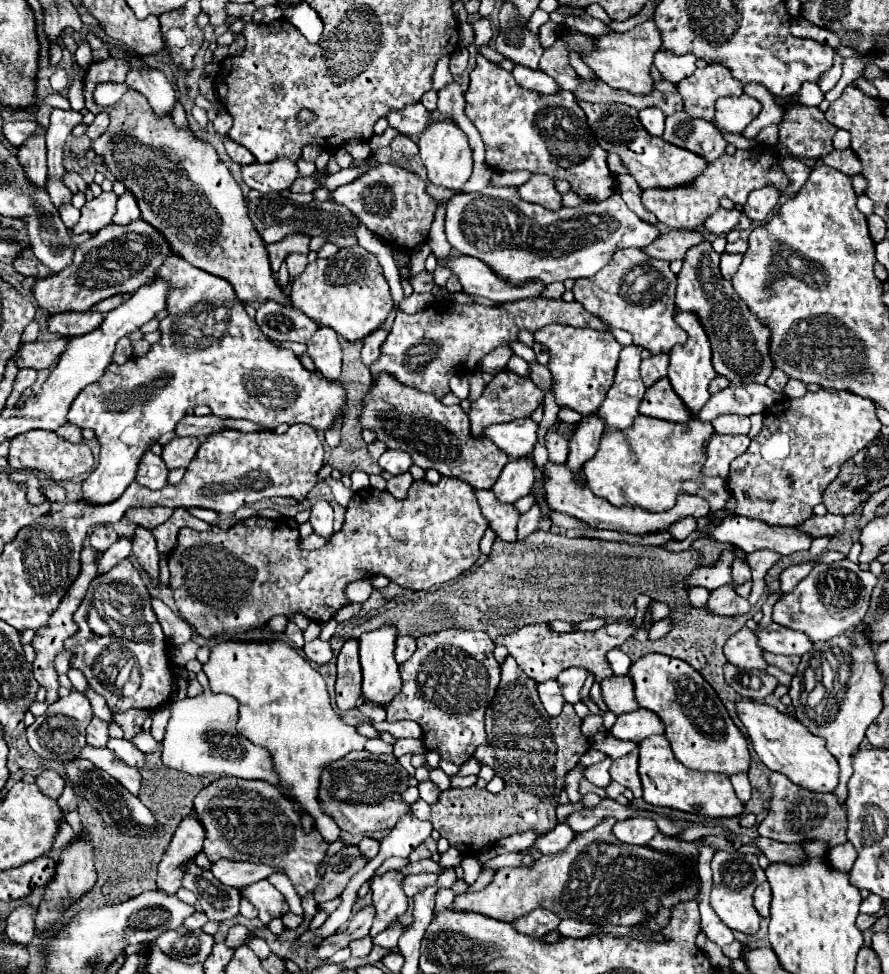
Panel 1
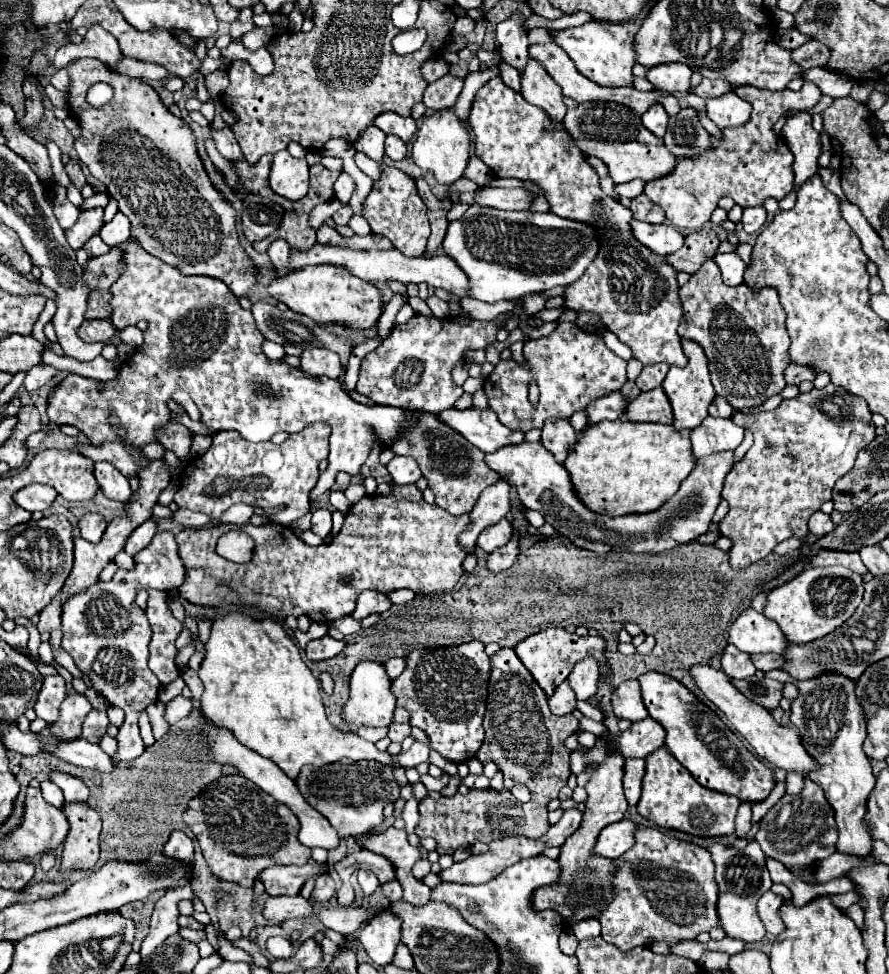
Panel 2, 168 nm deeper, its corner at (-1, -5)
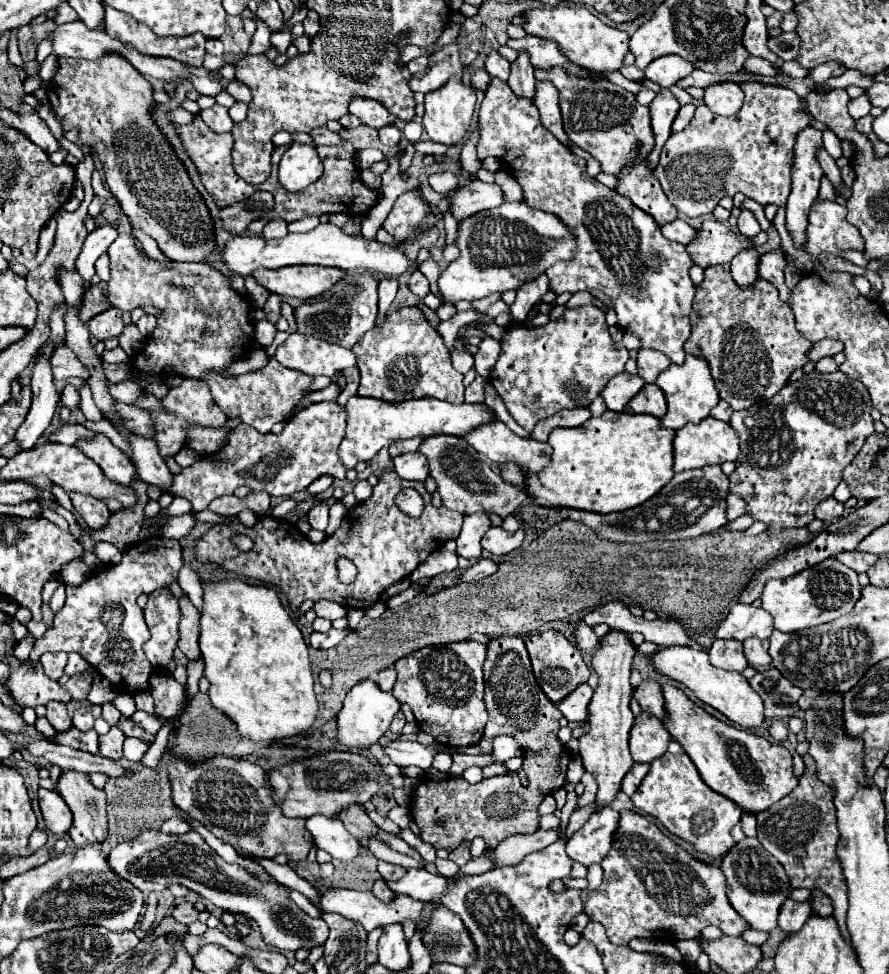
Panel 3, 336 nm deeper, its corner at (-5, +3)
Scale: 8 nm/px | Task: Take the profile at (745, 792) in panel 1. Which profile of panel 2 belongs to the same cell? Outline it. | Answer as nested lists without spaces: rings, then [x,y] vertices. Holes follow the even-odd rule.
[[[741,803],[739,805],[739,813],[735,819],[735,835],[737,837],[745,837],[747,831],[751,829],[751,805],[749,803]]]

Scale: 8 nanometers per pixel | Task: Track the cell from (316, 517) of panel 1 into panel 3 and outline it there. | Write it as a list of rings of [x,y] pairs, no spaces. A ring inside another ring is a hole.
[[[315,505],[309,513],[307,513],[307,519],[311,523],[313,529],[319,529],[319,531],[325,531],[327,523],[329,523],[329,507],[325,505]]]

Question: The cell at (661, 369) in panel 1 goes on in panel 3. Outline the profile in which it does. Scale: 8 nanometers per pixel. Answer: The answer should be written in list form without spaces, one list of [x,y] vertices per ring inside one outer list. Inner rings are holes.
[[[639,349],[637,369],[639,369],[639,375],[641,375],[647,383],[655,383],[657,373],[665,371],[665,367],[669,367],[669,365],[671,365],[671,361],[669,361],[661,351]]]

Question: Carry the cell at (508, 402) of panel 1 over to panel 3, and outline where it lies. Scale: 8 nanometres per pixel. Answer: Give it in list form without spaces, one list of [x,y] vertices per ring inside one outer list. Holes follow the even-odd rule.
[[[581,305],[567,309],[559,319],[549,321],[543,327],[531,327],[521,335],[517,335],[517,323],[511,321],[501,339],[499,359],[487,381],[497,389],[511,417],[523,429],[533,431],[537,421],[547,419],[561,409],[589,407],[605,389],[607,381],[617,373],[623,373],[627,359],[627,349],[615,345],[609,335],[605,313],[595,305]],[[517,373],[527,381],[527,389],[517,389]]]

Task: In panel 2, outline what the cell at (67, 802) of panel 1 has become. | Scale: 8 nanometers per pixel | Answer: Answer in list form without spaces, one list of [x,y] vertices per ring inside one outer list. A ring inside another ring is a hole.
[[[55,771],[55,773],[51,773],[51,777],[49,777],[57,787],[61,787],[61,791],[65,793],[65,801],[87,801],[87,785],[81,781],[81,779],[77,779],[77,777],[73,777],[73,775],[67,775],[67,773],[59,773],[59,771]]]

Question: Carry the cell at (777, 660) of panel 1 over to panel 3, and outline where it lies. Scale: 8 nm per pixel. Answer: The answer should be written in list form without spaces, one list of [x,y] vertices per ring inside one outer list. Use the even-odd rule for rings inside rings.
[[[749,637],[743,641],[743,653],[745,653],[747,661],[753,665],[769,665],[771,663],[767,647],[769,647],[769,639]]]

